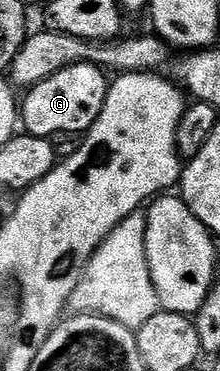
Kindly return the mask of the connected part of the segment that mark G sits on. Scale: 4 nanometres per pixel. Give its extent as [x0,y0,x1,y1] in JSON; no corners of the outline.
[19,63,110,139]

